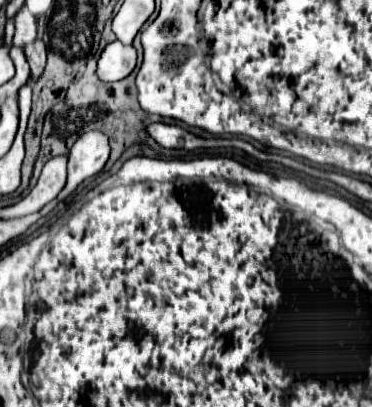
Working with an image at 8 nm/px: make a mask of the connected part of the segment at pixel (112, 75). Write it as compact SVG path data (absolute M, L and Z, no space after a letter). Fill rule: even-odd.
M110 42L98 60L98 76L104 82L114 82L126 78L136 66L136 48L122 42Z

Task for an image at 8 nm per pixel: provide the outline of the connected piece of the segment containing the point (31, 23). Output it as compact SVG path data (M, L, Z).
M22 6L14 16L14 26L16 26L16 34L14 34L16 46L26 46L36 40L36 18L28 12L26 6Z

